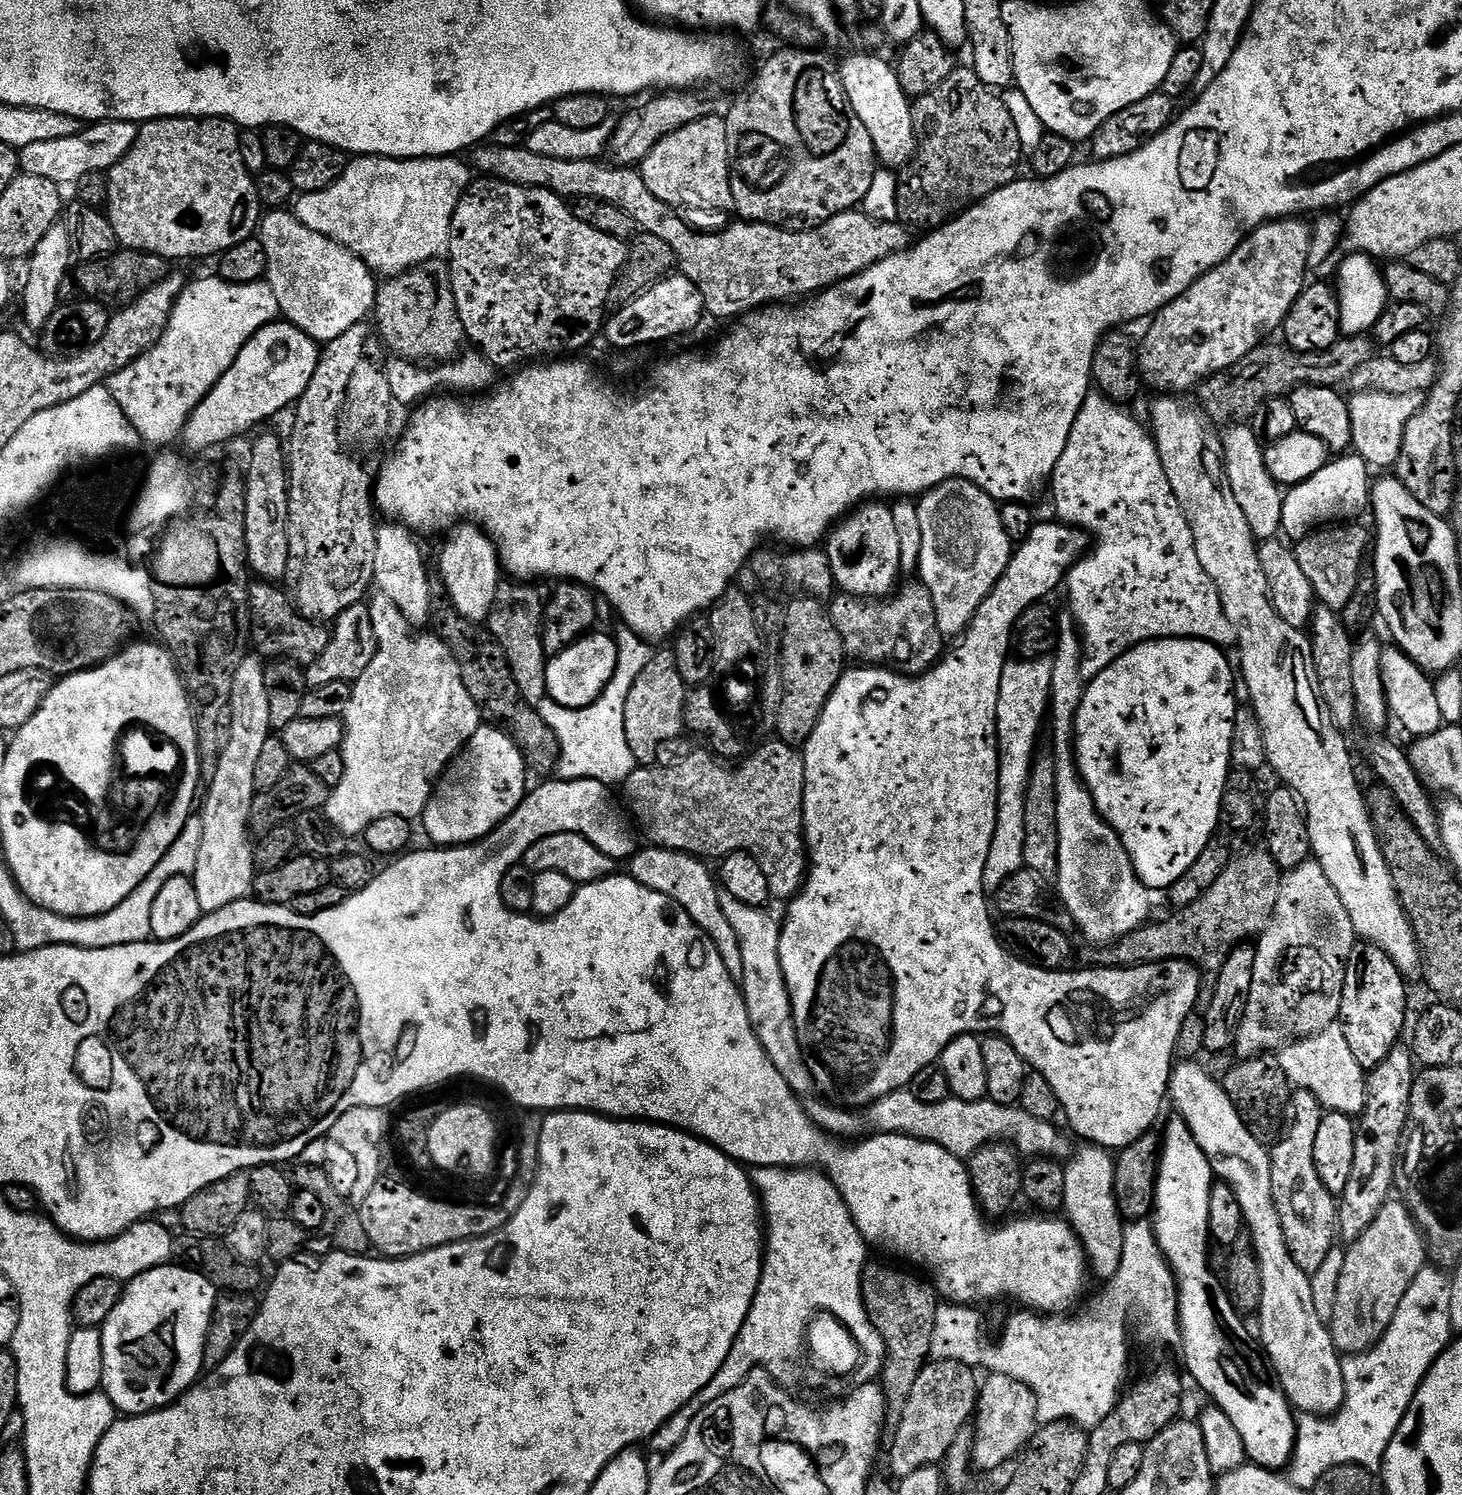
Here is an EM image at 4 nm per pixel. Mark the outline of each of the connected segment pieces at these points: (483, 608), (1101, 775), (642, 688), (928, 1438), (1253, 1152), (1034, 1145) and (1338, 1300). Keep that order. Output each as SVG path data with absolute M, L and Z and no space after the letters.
M460 522L447 533L448 541L440 552L440 576L439 583L444 585L444 591L448 601L462 614L464 620L473 622L487 621L490 614L490 606L494 606L494 594L498 590L502 579L502 565L500 556L496 553L496 546L484 531L483 527L471 522Z
M1165 638L1162 640L1145 640L1143 644L1138 644L1130 649L1129 652L1124 652L1110 666L1106 666L1106 670L1102 670L1096 675L1093 680L1087 681L1084 689L1084 697L1076 711L1076 730L1074 733L1074 755L1076 758L1076 766L1080 769L1080 777L1084 779L1084 785L1087 786L1088 792L1094 798L1096 808L1100 815L1103 816L1105 822L1118 833L1120 841L1126 846L1126 850L1132 859L1134 870L1138 874L1140 881L1150 890L1167 890L1171 888L1174 882L1178 882L1186 874L1186 870L1190 870L1194 866L1194 862L1198 858L1198 854L1202 854L1202 850L1210 841L1217 835L1218 825L1220 823L1220 803L1222 802L1222 794L1224 787L1228 781L1228 773L1232 759L1230 758L1230 742L1232 741L1232 731L1234 730L1234 718L1236 717L1236 709L1238 701L1236 701L1236 684L1238 688L1238 676L1234 671L1234 664L1224 657L1225 649L1223 647L1212 644L1209 640L1190 640L1187 638Z
M671 649L655 651L649 665L638 674L626 698L626 736L637 765L653 767L660 748L672 741L684 727L684 708L688 686L678 674L676 653Z
M931 1359L918 1374L910 1398L901 1407L900 1420L892 1440L888 1462L895 1479L917 1475L928 1467L943 1463L950 1446L971 1417L979 1400L979 1379L975 1369L953 1359Z
M1182 1060L1173 1067L1169 1080L1169 1099L1176 1108L1175 1113L1192 1132L1194 1142L1211 1162L1211 1168L1224 1178L1230 1176L1231 1172L1250 1170L1246 1168L1267 1169L1271 1165L1269 1149L1263 1141L1250 1134L1223 1085L1196 1063L1194 1060Z
M897 1090L883 1096L867 1109L868 1120L880 1134L913 1136L916 1140L929 1140L942 1146L950 1154L967 1158L988 1144L1007 1142L1024 1158L1064 1158L1069 1155L1068 1140L1052 1122L1030 1118L1019 1106L995 1104L987 1098L978 1102L966 1102L949 1098L931 1104L918 1102L910 1090Z
M1380 1227L1367 1228L1358 1240L1347 1245L1344 1254L1342 1278L1338 1278L1338 1290L1331 1301L1332 1320L1330 1319L1332 1341L1341 1354L1369 1352L1383 1338L1390 1322L1394 1322L1394 1310L1398 1310L1398 1302L1402 1302L1402 1298L1406 1298L1406 1290L1410 1290L1410 1282L1414 1282L1414 1278L1418 1278L1418 1274L1426 1267L1428 1249L1419 1235L1412 1236L1411 1227Z

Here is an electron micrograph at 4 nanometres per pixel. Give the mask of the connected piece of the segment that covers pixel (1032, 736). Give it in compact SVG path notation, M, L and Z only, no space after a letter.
M1021 660L1005 664L998 694L996 711L996 743L1000 753L998 786L996 787L996 829L986 858L984 886L989 893L996 893L1006 882L1007 876L1024 868L1022 846L1026 842L1026 790L1032 762L1037 755L1036 739L1040 727L1045 727L1046 713L1050 708L1050 674L1052 661Z

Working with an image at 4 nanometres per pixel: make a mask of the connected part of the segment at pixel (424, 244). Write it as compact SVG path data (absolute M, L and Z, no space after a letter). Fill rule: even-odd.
M362 156L353 159L342 178L338 178L338 182L326 190L303 193L295 201L294 214L298 222L310 226L310 230L349 248L377 277L401 276L422 262L443 257L447 253L448 231L452 229L456 208L474 180L473 169L460 160L463 159L451 156L426 156L422 160Z

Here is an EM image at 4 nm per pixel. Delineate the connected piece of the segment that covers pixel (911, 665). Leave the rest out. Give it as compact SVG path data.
M923 582L916 584L901 583L891 596L879 602L869 602L863 596L836 594L827 605L834 626L844 643L844 654L849 661L859 662L864 666L891 666L906 676L921 676L928 671L946 651L946 638L938 630L938 618L934 614L934 604L930 590Z

